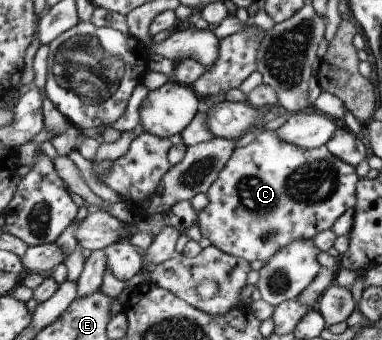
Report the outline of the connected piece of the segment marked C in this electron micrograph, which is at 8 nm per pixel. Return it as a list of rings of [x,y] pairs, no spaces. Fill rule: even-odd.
[[[264,130],[264,132],[259,134],[252,143],[235,149],[233,156],[231,156],[229,162],[227,162],[227,166],[221,170],[217,180],[209,189],[207,194],[209,202],[204,209],[196,213],[188,200],[180,200],[179,202],[175,202],[175,206],[166,214],[167,225],[171,226],[171,228],[180,230],[182,233],[185,233],[187,228],[197,221],[196,223],[200,229],[200,236],[207,238],[213,246],[223,250],[223,252],[239,258],[244,258],[249,262],[253,262],[253,260],[267,260],[267,258],[271,257],[277,249],[291,244],[293,241],[312,239],[318,232],[331,228],[333,222],[335,222],[335,220],[337,220],[337,218],[339,218],[339,216],[341,216],[341,214],[343,214],[347,208],[354,206],[356,201],[357,181],[358,178],[355,175],[354,166],[345,164],[345,162],[339,160],[336,156],[333,156],[329,150],[325,148],[325,145],[321,145],[320,147],[315,147],[312,149],[302,149],[301,147],[296,147],[295,145],[281,141],[277,138],[275,131]]]

